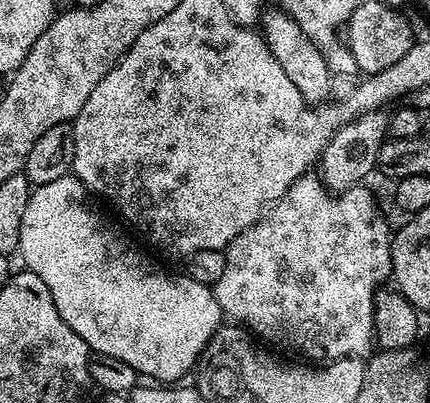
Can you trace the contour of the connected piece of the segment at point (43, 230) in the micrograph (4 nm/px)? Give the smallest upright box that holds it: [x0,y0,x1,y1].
[18,174,224,382]

